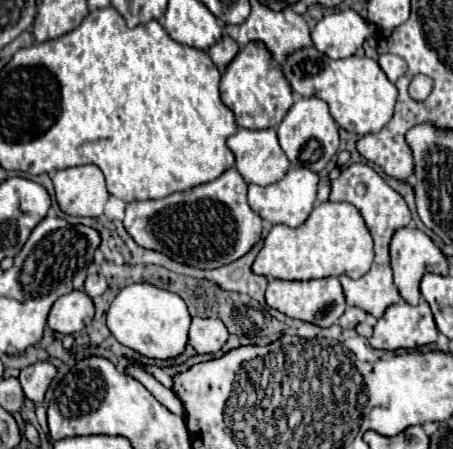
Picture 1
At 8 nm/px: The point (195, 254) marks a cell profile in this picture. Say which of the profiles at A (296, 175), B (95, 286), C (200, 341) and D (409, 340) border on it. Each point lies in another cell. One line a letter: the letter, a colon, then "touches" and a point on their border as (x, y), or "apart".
A: touches (251, 207)
B: apart
C: apart
D: apart

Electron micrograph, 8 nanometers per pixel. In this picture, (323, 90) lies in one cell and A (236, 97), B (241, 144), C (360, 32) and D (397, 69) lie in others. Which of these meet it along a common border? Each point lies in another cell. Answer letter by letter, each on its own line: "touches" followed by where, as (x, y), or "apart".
A: touches (288, 82)
B: apart
C: touches (332, 57)
D: touches (384, 73)

